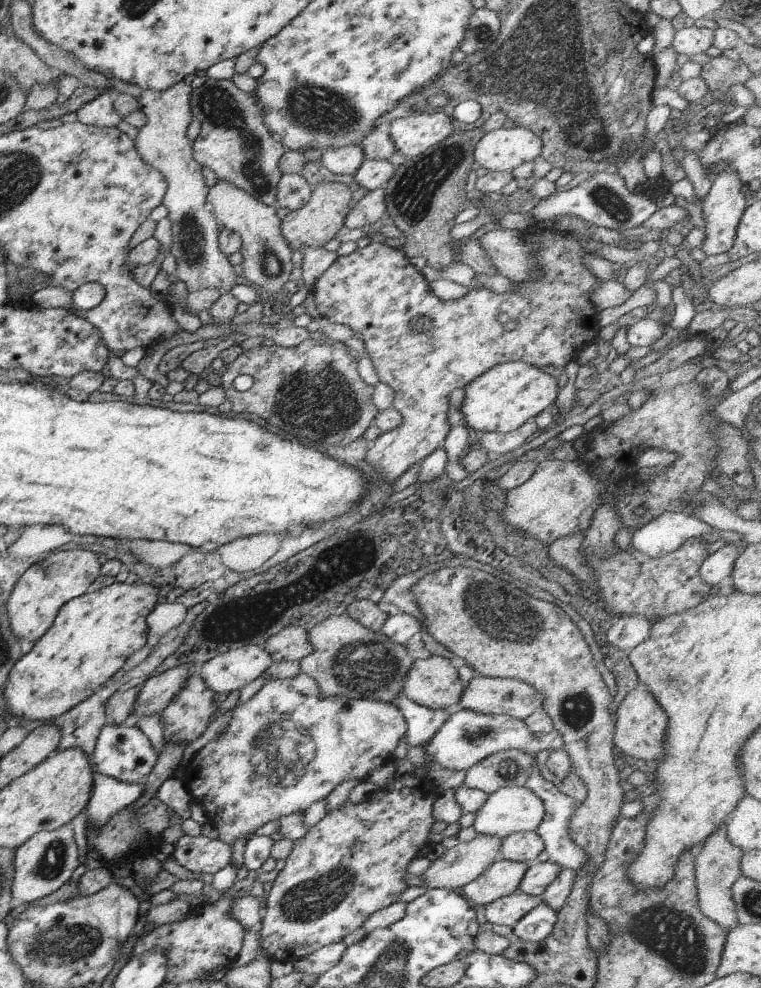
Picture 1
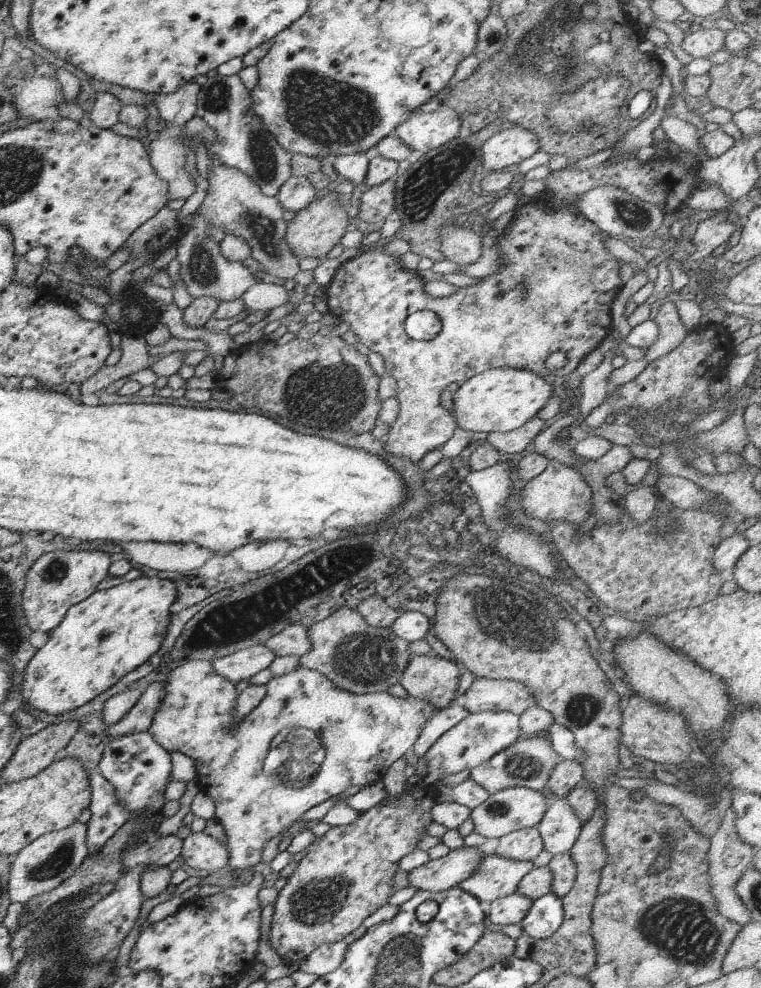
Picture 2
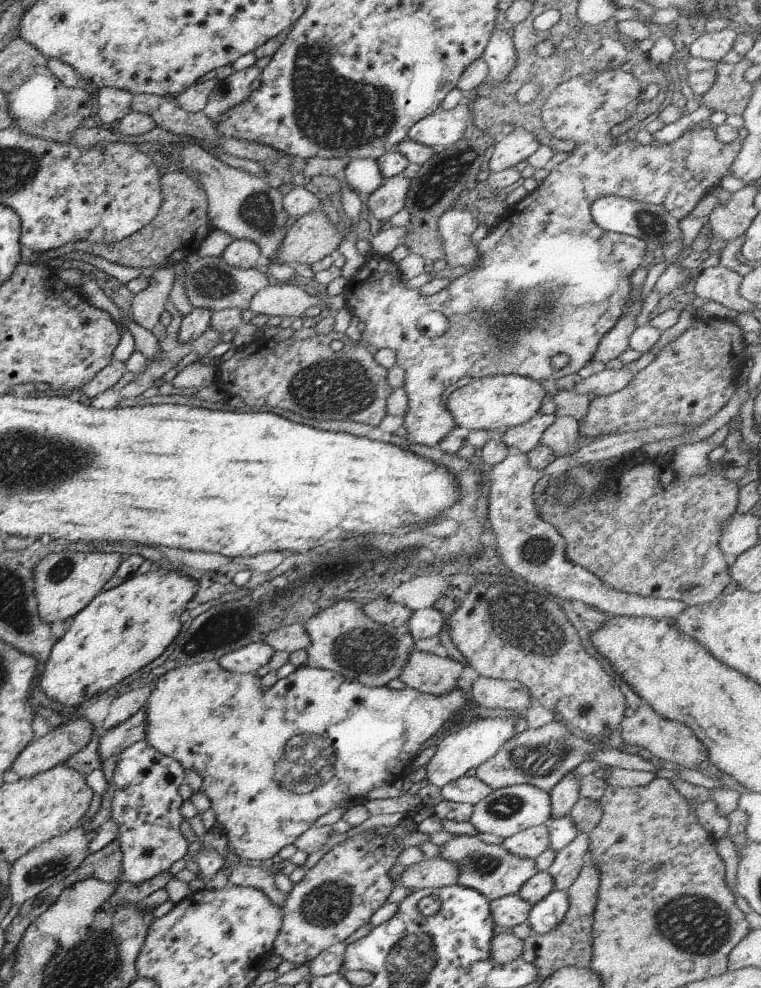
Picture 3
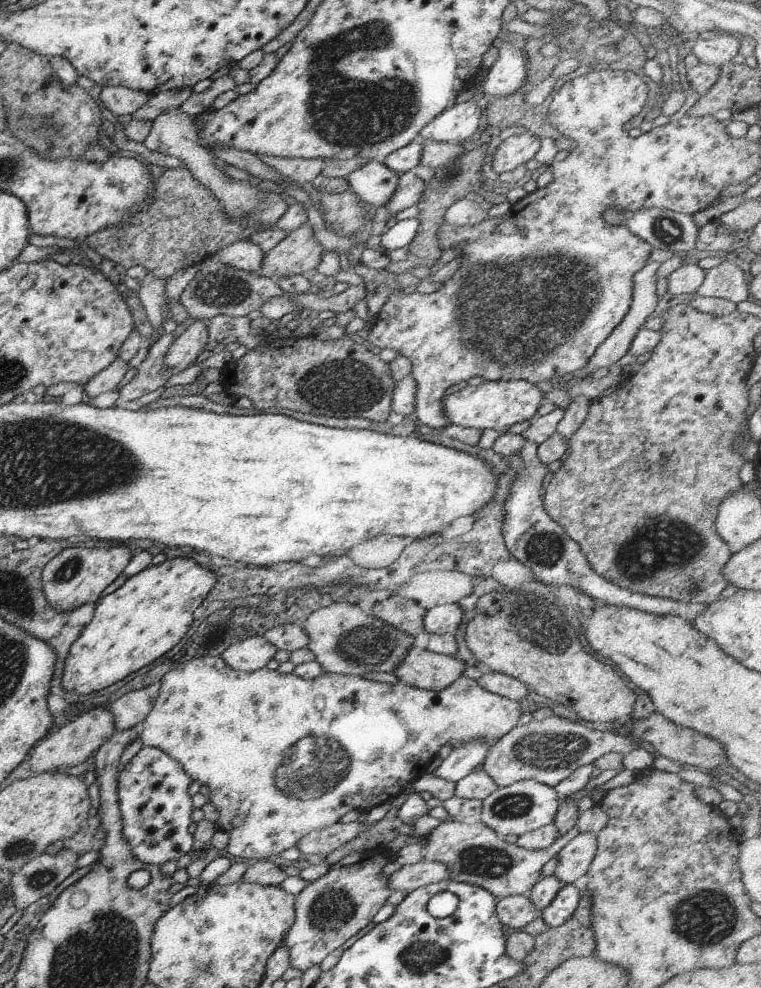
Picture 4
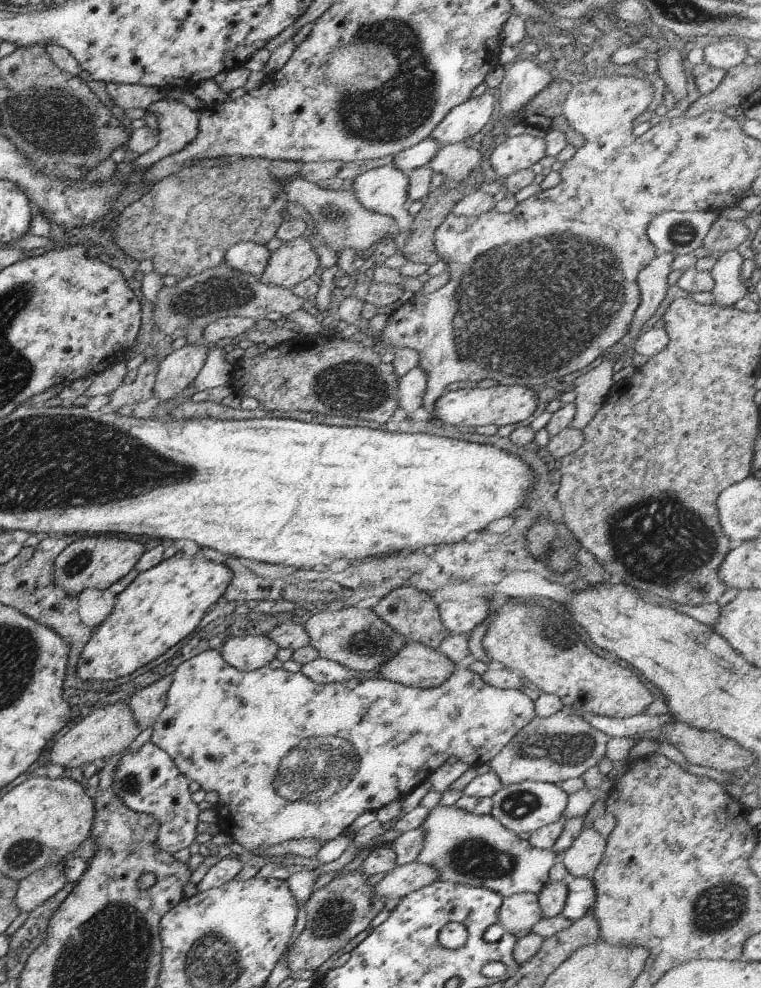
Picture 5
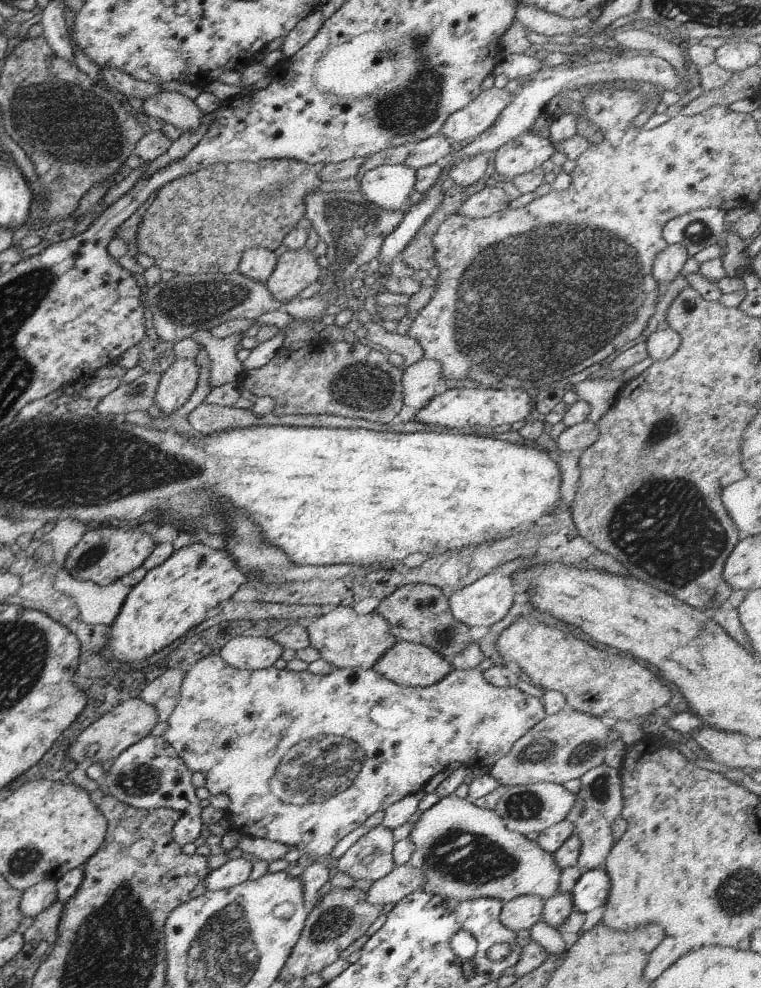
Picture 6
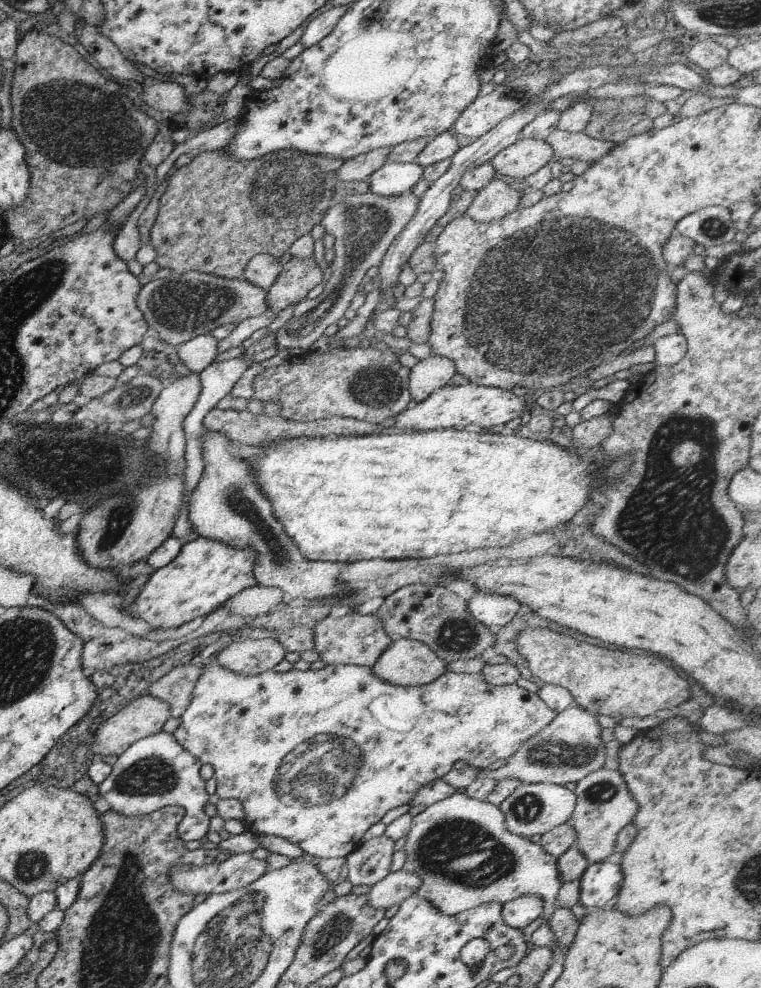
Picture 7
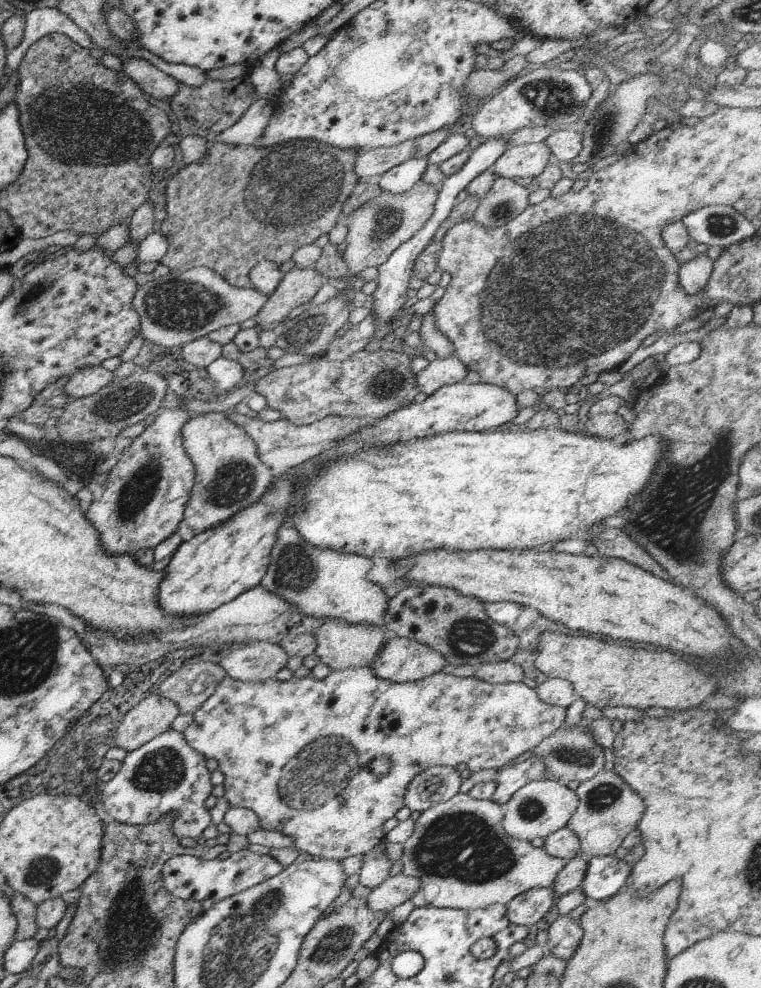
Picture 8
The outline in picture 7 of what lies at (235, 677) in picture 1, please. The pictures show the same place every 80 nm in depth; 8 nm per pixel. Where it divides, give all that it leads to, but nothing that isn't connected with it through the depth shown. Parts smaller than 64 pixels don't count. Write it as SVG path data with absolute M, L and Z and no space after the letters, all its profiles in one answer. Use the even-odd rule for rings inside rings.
M275 638L245 640L230 643L225 650L213 660L215 664L243 675L258 675L271 671L286 654L286 650Z

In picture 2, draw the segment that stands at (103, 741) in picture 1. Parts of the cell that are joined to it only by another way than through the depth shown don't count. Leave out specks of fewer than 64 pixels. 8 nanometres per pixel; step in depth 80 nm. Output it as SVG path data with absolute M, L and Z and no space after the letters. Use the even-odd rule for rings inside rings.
M148 730L125 734L119 738L107 737L97 768L88 771L88 774L97 773L100 773L115 788L117 802L121 804L124 819L129 813L133 814L136 809L161 808L166 802L163 792L172 781L169 754L155 742Z

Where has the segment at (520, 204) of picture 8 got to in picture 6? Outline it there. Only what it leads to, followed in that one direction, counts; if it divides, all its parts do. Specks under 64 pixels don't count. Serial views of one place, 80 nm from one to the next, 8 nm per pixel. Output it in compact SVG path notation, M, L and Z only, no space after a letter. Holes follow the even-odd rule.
M489 184L460 204L456 214L470 219L488 217L507 209L509 201L507 193L497 186Z

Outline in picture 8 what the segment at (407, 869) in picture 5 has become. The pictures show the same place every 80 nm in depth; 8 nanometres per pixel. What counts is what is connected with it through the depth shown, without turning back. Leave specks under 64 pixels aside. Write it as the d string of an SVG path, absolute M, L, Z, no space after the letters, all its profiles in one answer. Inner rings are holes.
M401 873L388 876L366 896L367 908L374 913L387 915L395 906L403 904L420 890L420 880Z

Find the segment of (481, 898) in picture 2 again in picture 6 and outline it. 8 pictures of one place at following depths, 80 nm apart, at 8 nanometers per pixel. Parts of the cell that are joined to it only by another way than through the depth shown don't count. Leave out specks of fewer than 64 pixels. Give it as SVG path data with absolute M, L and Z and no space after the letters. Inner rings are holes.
M447 795L430 808L421 811L419 818L411 826L408 841L413 850L407 864L422 871L422 889L426 893L439 895L443 903L448 902L451 906L466 899L481 897L505 902L521 895L538 896L545 902L545 899L552 897L558 890L560 870L552 854L541 850L536 842L522 834L507 830L503 819L494 809L475 806L468 798Z

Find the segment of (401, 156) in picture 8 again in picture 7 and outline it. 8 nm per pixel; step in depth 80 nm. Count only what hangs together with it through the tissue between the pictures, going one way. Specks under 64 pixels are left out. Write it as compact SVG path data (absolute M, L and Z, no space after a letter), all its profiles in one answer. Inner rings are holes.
M383 147L358 154L357 156L346 159L338 167L335 174L339 181L363 181L367 182L370 174L382 167L388 158L390 147Z

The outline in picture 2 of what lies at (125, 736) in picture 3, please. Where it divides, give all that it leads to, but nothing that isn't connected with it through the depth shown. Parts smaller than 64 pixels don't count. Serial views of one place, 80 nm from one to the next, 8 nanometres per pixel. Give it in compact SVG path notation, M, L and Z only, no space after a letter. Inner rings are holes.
M157 680L157 682L151 682L147 685L131 710L117 723L106 726L106 737L119 738L125 734L148 730L151 720L153 720L153 714L159 710L159 706L163 702L161 700L163 698L163 686L165 686L163 680Z

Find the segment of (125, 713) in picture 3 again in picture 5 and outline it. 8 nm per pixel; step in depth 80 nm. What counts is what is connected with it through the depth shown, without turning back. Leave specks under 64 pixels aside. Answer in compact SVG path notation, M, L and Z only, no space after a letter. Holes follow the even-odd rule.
M172 674L153 681L150 685L137 690L126 701L134 714L134 721L139 728L151 726L160 717L166 703L166 694L172 681Z

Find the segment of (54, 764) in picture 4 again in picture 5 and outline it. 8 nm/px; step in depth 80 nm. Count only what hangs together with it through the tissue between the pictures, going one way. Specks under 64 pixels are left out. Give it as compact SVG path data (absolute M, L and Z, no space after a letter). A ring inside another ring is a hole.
M126 701L114 703L100 710L93 710L91 714L79 721L77 726L73 726L67 734L55 736L46 747L50 747L48 760L52 764L79 766L79 768L85 767L85 764L92 763L93 760L105 761L124 752L141 730L143 728L136 725L134 714L130 711Z

